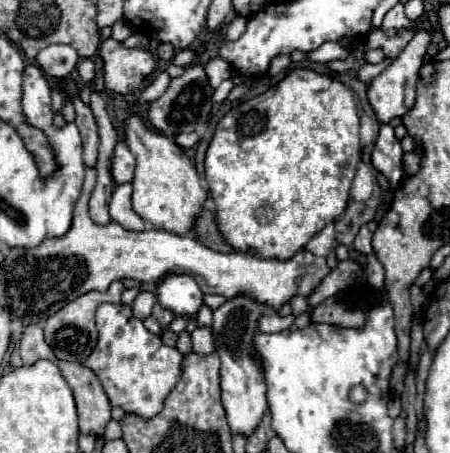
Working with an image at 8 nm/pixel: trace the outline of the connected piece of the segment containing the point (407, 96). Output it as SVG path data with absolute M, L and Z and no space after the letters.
M426 30L418 32L410 44L400 52L400 56L380 74L376 76L372 82L370 82L370 88L368 88L368 100L372 104L372 108L376 110L376 116L378 116L378 122L386 124L386 120L392 120L392 118L398 118L398 116L404 116L408 114L408 110L412 110L414 106L414 98L416 98L416 82L418 82L418 70L422 66L422 56L426 52L430 44L430 34Z

